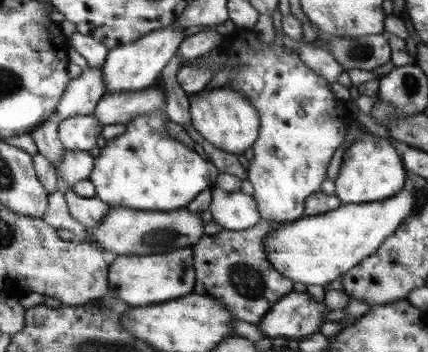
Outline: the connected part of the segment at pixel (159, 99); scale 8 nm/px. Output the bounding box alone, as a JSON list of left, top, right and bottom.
[94,88,166,127]

